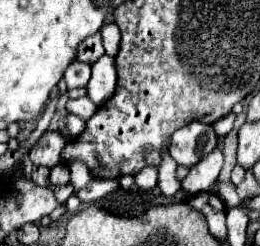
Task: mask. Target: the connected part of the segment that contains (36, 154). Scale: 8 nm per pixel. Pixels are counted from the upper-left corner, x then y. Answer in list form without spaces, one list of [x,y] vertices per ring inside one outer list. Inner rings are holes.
[[[45,131],[39,139],[39,143],[29,151],[29,159],[33,165],[43,165],[47,169],[53,169],[61,157],[59,151],[63,151],[65,139],[57,131]]]

